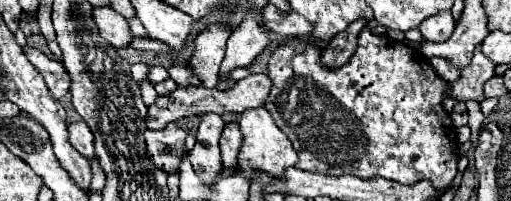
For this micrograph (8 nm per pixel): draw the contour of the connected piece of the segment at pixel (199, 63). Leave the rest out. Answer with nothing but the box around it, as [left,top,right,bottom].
[190,27,230,87]

